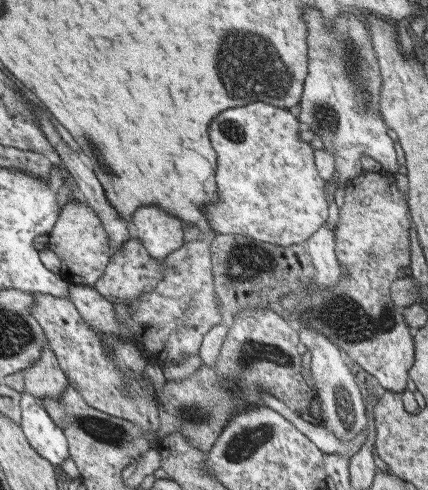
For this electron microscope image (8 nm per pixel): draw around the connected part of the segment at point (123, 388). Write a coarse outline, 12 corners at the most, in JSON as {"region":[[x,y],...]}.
{"region":[[31,294],[68,383],[85,403],[157,431],[131,341],[104,337],[69,297]]}

